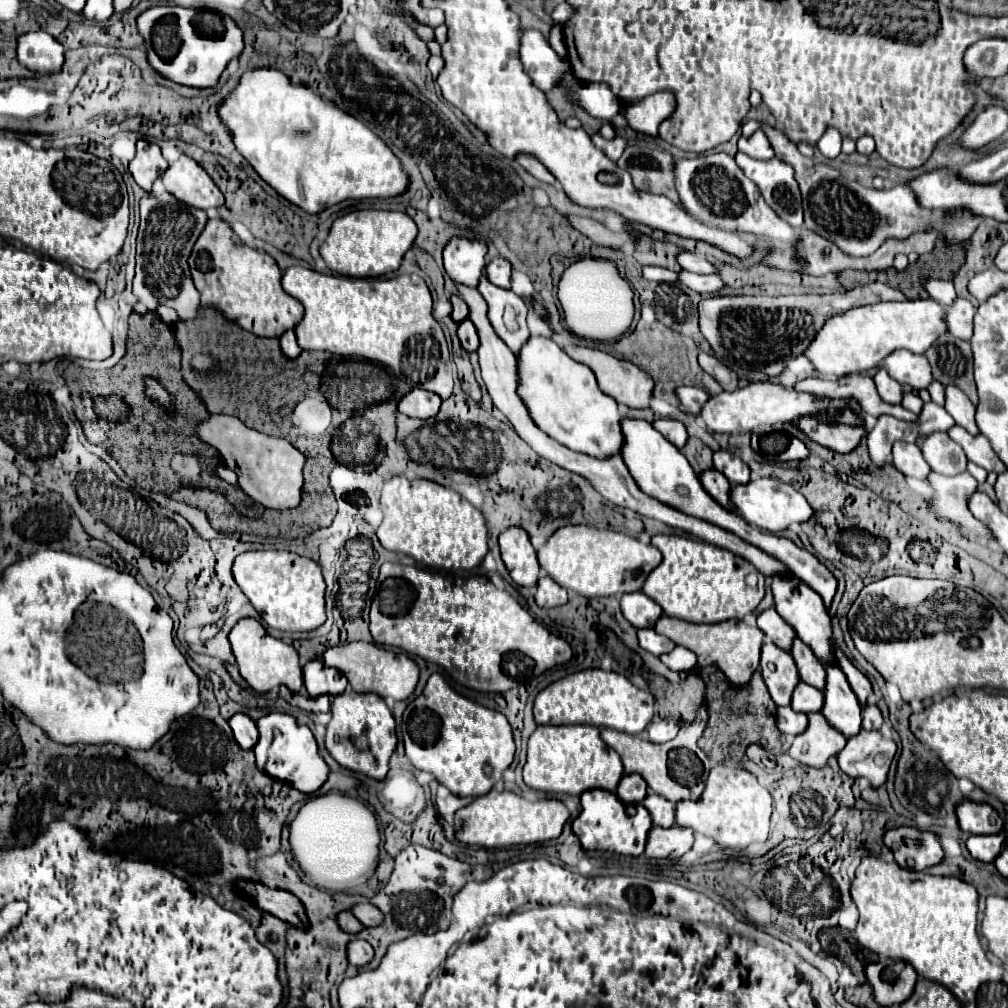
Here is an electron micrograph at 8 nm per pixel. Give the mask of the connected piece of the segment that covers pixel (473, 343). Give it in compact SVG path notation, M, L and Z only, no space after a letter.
M469 320L461 322L459 330L457 330L457 336L459 336L459 342L461 342L465 352L475 352L477 350L479 338L477 338L477 330L475 330L473 322L469 322Z

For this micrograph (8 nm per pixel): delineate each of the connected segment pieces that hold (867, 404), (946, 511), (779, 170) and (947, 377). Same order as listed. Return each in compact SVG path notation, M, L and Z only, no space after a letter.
M847 374L839 380L805 378L805 380L797 382L795 388L803 390L803 392L833 396L833 398L845 398L845 396L857 398L857 402L861 402L861 406L865 408L865 422L868 432L875 425L877 416L881 416L881 414L891 414L899 420L917 422L917 416L913 412L905 410L901 404L885 404L875 390L873 378L863 376L863 374Z
M931 472L929 484L935 490L931 506L939 516L953 520L967 534L991 538L989 530L985 530L981 522L975 522L975 518L969 516L969 510L965 506L965 498L969 498L969 494L973 494L977 488L977 482L969 472L953 478Z
M737 152L735 160L745 176L759 186L765 202L781 220L789 222L795 228L803 226L801 192L793 178L793 168L787 162L779 158L755 160L743 152Z
M945 332L943 336L937 338L937 342L925 352L931 368L933 368L933 378L939 380L941 384L955 384L959 386L973 404L977 404L977 388L975 388L975 380L973 380L973 356L971 356L971 346L965 340L959 340L955 336L951 336L949 332Z

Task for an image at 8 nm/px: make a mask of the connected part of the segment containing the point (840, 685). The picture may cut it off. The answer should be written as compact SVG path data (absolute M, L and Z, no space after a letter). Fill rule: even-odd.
M825 664L827 684L825 684L825 706L821 714L829 720L831 726L841 730L847 738L861 730L861 704L853 694L845 674L835 664Z

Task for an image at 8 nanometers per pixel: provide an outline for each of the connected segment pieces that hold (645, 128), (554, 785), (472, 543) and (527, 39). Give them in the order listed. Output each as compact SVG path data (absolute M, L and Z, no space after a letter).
M655 92L647 98L643 98L641 102L637 102L637 106L629 106L629 110L625 110L625 106L623 106L621 114L625 116L627 124L633 130L657 138L661 122L673 113L675 107L676 101L673 92Z
M537 726L527 740L523 780L529 788L581 796L585 790L593 788L615 792L621 778L621 758L615 754L615 750L605 746L599 736L599 728L595 726Z
M393 476L383 486L381 508L385 514L377 528L381 546L413 556L417 564L443 570L473 570L489 552L483 514L451 488L431 480Z
M525 30L521 34L519 60L533 84L537 84L541 90L555 88L557 78L569 68L569 62L561 60L553 52L547 38L539 30Z

